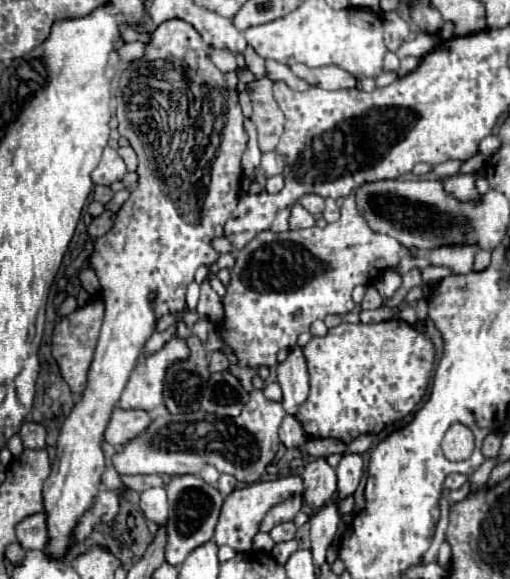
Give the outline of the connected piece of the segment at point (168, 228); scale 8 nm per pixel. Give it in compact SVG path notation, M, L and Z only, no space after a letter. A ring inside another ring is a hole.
M169 19L161 25L157 25L155 31L149 33L149 43L145 43L145 55L141 59L135 59L131 61L125 71L119 75L119 81L117 81L117 91L115 91L115 99L117 99L117 121L119 121L119 135L125 137L131 147L135 149L137 157L139 157L139 167L137 167L137 175L139 175L139 183L137 187L131 191L131 197L123 203L123 207L117 211L117 219L115 219L115 225L111 227L109 233L105 233L103 237L95 239L95 245L93 245L93 253L91 253L91 259L89 259L89 265L95 269L97 277L99 277L99 283L101 283L101 291L103 291L103 301L105 301L105 319L103 319L103 327L101 327L101 335L99 335L99 343L97 343L97 349L95 349L95 357L91 361L91 369L89 369L89 381L87 381L87 387L83 391L83 397L81 401L73 407L73 411L69 413L69 417L65 419L63 427L61 427L61 433L57 437L57 461L53 465L55 471L51 471L51 475L45 479L45 485L43 485L43 507L45 507L45 515L47 515L47 553L49 557L53 559L63 559L65 553L69 551L69 547L73 545L73 531L81 519L81 515L85 511L91 509L91 503L95 499L95 495L99 493L99 485L101 485L101 475L103 475L103 469L105 469L105 461L103 461L103 451L101 451L101 441L103 441L103 433L105 433L105 427L109 423L109 415L115 407L115 403L119 401L123 389L125 389L125 383L141 355L141 347L143 343L153 335L153 329L155 329L155 321L159 315L163 313L171 313L171 311L181 311L185 307L185 289L187 285L193 281L193 275L197 271L197 267L201 265L211 265L217 261L219 253L211 247L211 241L215 237L221 237L223 235L223 225L225 221L229 219L229 215L233 213L233 209L237 207L237 197L239 197L239 183L241 183L241 157L247 149L247 133L243 129L243 113L241 113L241 107L239 107L239 101L237 101L237 91L235 89L229 89L225 79L223 79L223 73L211 63L207 51L205 51L205 43L201 39L201 35L195 31L193 25L189 25L187 21L183 19ZM155 291L157 293L157 299L153 303L149 303L147 295Z

